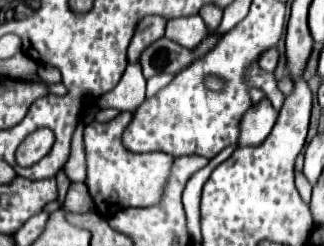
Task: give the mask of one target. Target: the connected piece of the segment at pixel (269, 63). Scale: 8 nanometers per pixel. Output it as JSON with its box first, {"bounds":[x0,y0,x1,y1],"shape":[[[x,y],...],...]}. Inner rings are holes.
{"bounds":[258,48,278,72],"shape":[[[270,48],[270,50],[262,52],[262,54],[260,54],[260,58],[258,58],[260,68],[264,68],[266,72],[274,72],[276,62],[278,62],[278,50],[276,50],[276,48]]]}

